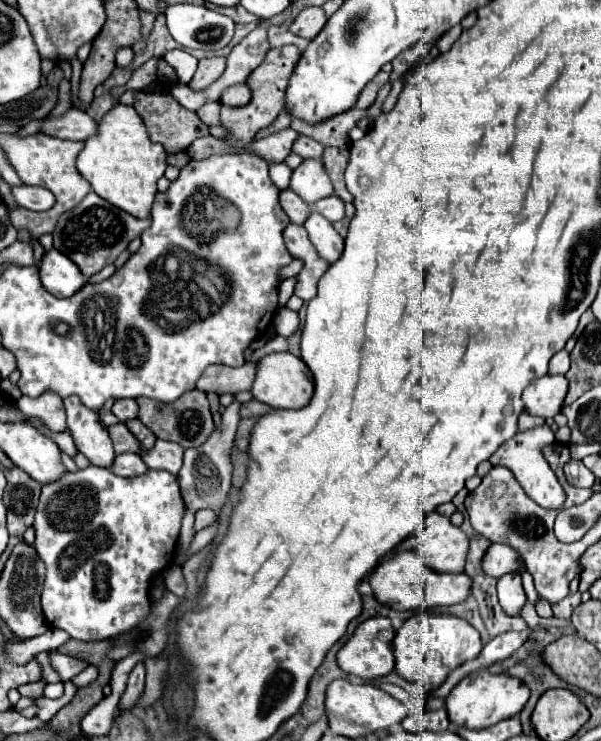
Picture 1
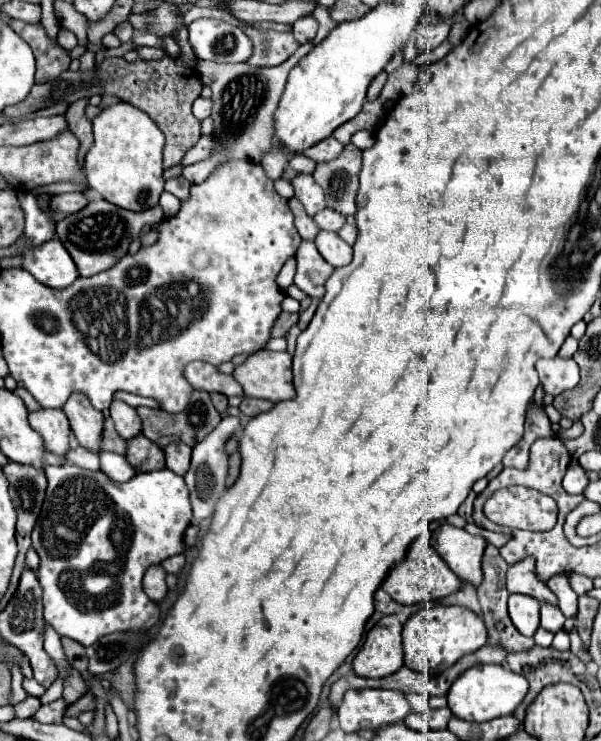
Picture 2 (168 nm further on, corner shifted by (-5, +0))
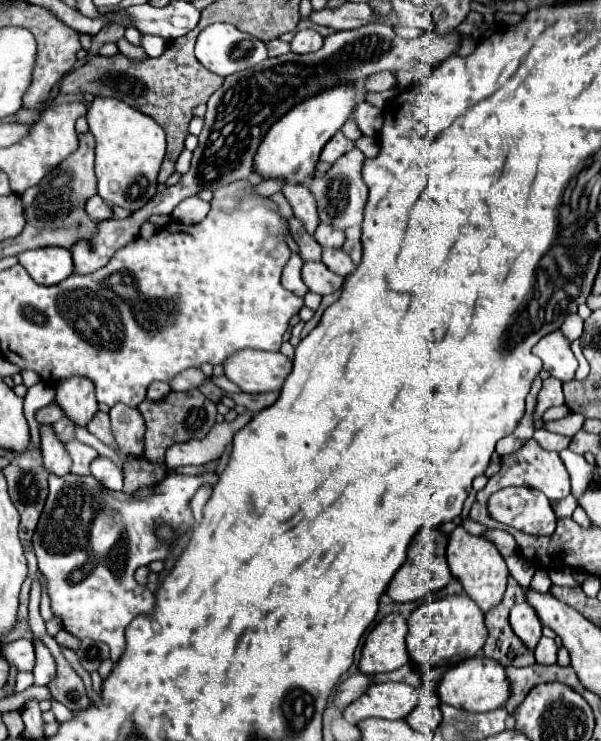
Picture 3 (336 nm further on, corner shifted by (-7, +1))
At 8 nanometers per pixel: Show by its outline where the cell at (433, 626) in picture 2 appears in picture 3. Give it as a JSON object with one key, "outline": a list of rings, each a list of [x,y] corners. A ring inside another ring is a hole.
{"outline":[[[457,594],[427,602],[419,606],[415,612],[411,612],[407,624],[409,624],[407,648],[411,662],[417,666],[451,664],[463,656],[475,656],[487,640],[483,612],[467,594]]]}

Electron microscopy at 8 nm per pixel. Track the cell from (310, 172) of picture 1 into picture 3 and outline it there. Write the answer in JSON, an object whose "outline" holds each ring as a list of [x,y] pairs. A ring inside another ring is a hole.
{"outline":[[[285,184],[281,188],[283,196],[293,208],[295,218],[299,218],[309,234],[315,234],[315,228],[319,226],[319,216],[317,216],[317,204],[313,194],[309,192],[307,186],[303,184]]]}

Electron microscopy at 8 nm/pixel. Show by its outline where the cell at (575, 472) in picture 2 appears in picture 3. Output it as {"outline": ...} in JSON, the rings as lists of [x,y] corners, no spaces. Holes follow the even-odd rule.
{"outline":[[[569,494],[567,498],[561,500],[551,500],[551,506],[557,514],[557,518],[569,518],[573,514],[573,510],[577,508],[577,500],[573,498],[573,494]]]}

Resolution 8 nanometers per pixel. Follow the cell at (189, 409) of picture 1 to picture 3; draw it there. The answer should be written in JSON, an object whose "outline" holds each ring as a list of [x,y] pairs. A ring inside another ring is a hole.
{"outline":[[[199,390],[189,392],[169,392],[163,400],[143,400],[137,410],[143,414],[147,432],[145,432],[145,458],[149,462],[165,464],[165,450],[177,442],[187,442],[193,438],[203,438],[215,424],[217,408],[215,402],[205,398]]]}

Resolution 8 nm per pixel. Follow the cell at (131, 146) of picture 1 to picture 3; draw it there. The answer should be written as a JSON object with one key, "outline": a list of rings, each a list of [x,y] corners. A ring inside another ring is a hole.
{"outline":[[[101,98],[95,100],[87,108],[87,124],[89,132],[95,138],[95,174],[99,180],[99,196],[111,206],[123,206],[127,210],[139,210],[145,206],[157,192],[157,174],[165,156],[165,132],[163,128],[149,116],[137,112],[117,98]]]}

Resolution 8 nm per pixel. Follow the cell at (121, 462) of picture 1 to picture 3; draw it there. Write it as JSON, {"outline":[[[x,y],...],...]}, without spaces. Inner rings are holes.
{"outline":[[[95,458],[91,464],[91,476],[105,486],[107,490],[121,490],[123,488],[123,478],[119,468],[109,460],[109,458]]]}

